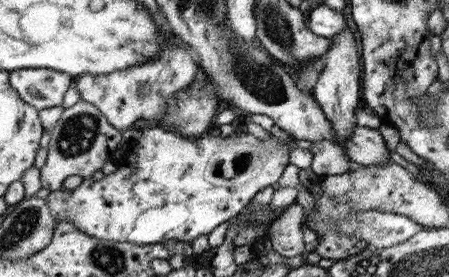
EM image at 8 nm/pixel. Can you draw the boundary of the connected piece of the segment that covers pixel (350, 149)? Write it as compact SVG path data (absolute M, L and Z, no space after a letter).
M357 125L349 139L345 141L345 152L355 165L385 165L391 161L385 139L379 129L370 129Z

